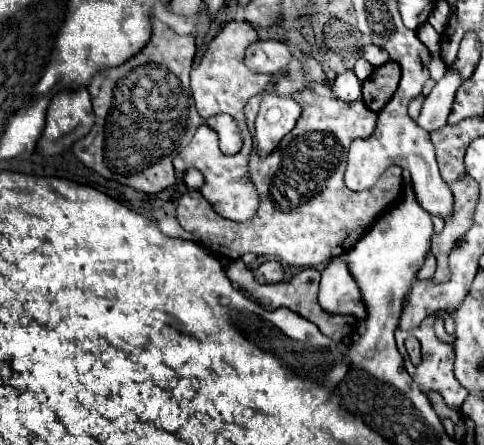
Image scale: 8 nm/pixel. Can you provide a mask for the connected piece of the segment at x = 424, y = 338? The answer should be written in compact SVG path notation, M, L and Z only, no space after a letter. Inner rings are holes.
M429 316L429 318L425 318L423 322L421 322L421 326L417 326L415 330L409 330L409 332L403 332L403 330L397 330L395 332L395 340L397 340L397 348L399 348L399 352L403 354L403 358L405 358L405 368L407 368L407 372L409 372L409 376L413 378L413 382L427 394L427 392L431 392L431 390L435 390L435 392L439 392L441 396L443 396L443 400L445 400L445 404L449 406L449 408L453 408L453 410L461 410L461 406L463 406L463 402L465 402L465 398L467 398L467 390L457 382L457 378L453 376L453 346L451 344L443 344L437 336L435 336L435 332L433 332L433 322L435 322L435 318L433 316ZM409 336L415 336L419 342L421 342L421 352L423 352L423 362L419 364L419 366L413 366L411 364L411 360L409 360L409 356L407 356L407 352L405 352L405 338L409 338Z

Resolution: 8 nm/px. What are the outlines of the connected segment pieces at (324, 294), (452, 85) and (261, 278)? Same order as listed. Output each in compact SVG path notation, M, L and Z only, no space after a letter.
M345 256L331 260L329 266L323 270L319 304L329 314L349 314L359 320L365 318L365 304L359 286L347 268Z
M447 70L447 74L435 84L431 94L423 102L421 114L417 118L417 124L423 126L423 130L433 132L447 124L451 106L455 102L455 92L459 86L461 86L459 74L455 74L453 70Z
M269 260L269 262L263 262L259 268L253 270L255 274L255 280L259 284L275 284L275 282L281 282L283 280L283 268L279 262L275 260Z

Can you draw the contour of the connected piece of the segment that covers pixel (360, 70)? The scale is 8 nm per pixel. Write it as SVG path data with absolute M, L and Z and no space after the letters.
M359 58L357 60L357 64L355 64L355 68L353 68L353 72L357 74L357 78L363 82L363 80L367 80L369 76L371 76L371 70L375 70L365 58Z

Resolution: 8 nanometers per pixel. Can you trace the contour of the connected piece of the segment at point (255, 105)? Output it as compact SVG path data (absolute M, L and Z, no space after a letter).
M254 96L247 102L244 108L247 123L254 123L260 107L260 102L261 96Z

